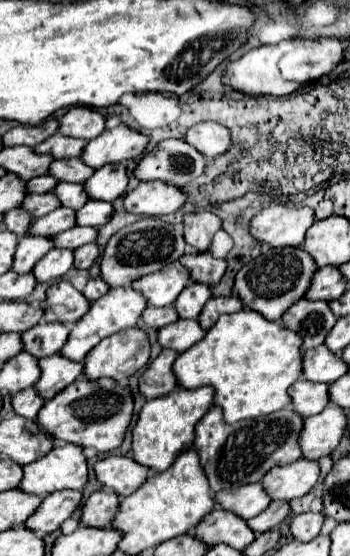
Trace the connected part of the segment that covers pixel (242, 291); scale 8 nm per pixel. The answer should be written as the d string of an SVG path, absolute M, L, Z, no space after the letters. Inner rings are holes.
M270 248L238 270L234 280L234 292L242 298L246 308L260 312L268 320L278 320L294 302L304 298L316 270L318 268L312 262L312 256L302 248Z

